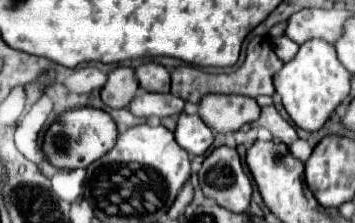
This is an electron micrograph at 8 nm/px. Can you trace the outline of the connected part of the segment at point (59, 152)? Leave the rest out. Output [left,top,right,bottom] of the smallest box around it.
[43,108,117,170]

